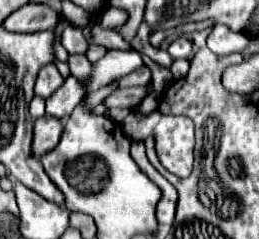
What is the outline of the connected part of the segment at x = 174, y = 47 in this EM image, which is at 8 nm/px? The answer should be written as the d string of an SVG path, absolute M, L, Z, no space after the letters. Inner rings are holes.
M178 38L169 44L169 54L175 60L177 57L189 55L192 49L191 41L185 38Z

